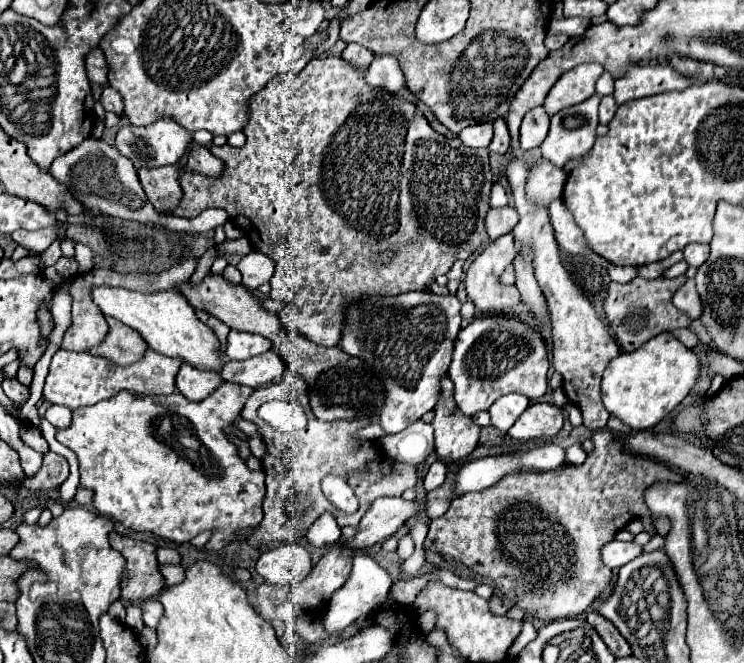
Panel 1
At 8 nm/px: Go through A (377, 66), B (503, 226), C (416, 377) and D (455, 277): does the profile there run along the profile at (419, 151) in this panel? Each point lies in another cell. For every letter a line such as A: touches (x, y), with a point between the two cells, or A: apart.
A: touches (377, 86)
B: touches (485, 226)
C: touches (372, 297)
D: touches (453, 263)

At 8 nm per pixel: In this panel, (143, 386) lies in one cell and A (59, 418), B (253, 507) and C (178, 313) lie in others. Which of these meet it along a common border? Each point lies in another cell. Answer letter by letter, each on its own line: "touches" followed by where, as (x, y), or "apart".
A: touches (62, 405)
B: touches (119, 392)
C: touches (165, 354)

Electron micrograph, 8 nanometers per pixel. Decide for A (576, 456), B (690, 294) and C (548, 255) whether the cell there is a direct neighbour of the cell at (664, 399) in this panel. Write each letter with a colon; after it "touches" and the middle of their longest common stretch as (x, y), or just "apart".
A: apart
B: apart
C: touches (600, 385)

